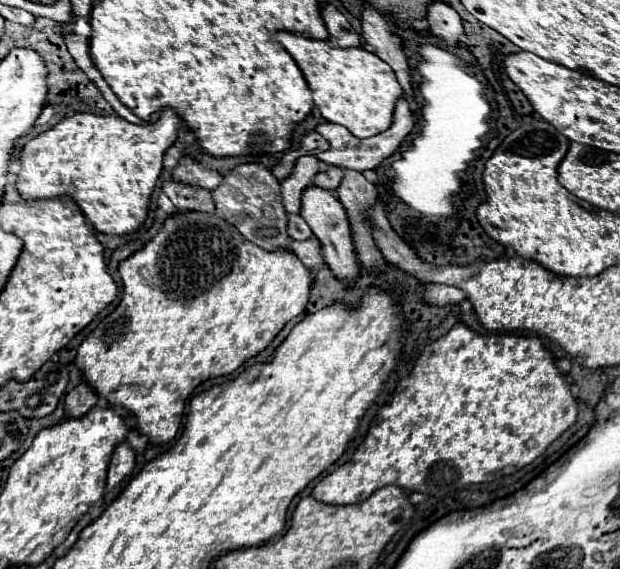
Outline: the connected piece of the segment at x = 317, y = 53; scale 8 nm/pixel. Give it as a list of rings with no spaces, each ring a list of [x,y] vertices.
[[[278,31],[276,39],[292,55],[296,65],[304,73],[314,103],[324,119],[348,127],[348,131],[356,137],[372,137],[388,129],[388,125],[392,123],[394,107],[402,97],[402,87],[396,81],[394,71],[392,67],[388,67],[388,63],[362,47],[336,49],[330,47],[326,41],[288,31]]]

